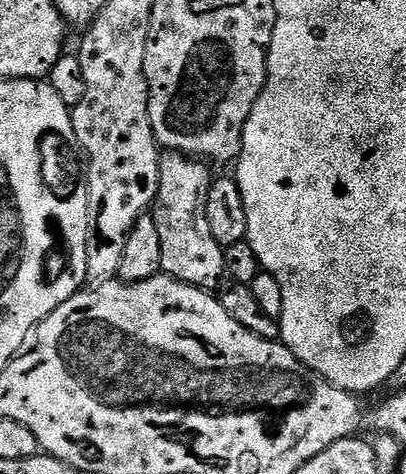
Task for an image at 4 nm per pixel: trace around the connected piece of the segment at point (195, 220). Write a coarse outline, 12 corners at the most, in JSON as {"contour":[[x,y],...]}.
{"contour":[[168,152],[154,217],[161,271],[221,285],[224,247],[206,220],[209,163]]}

